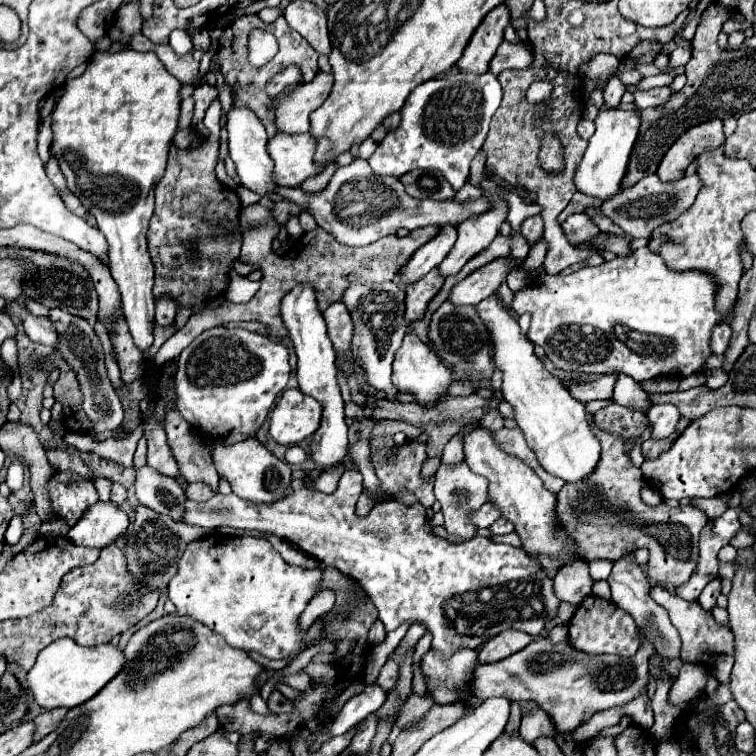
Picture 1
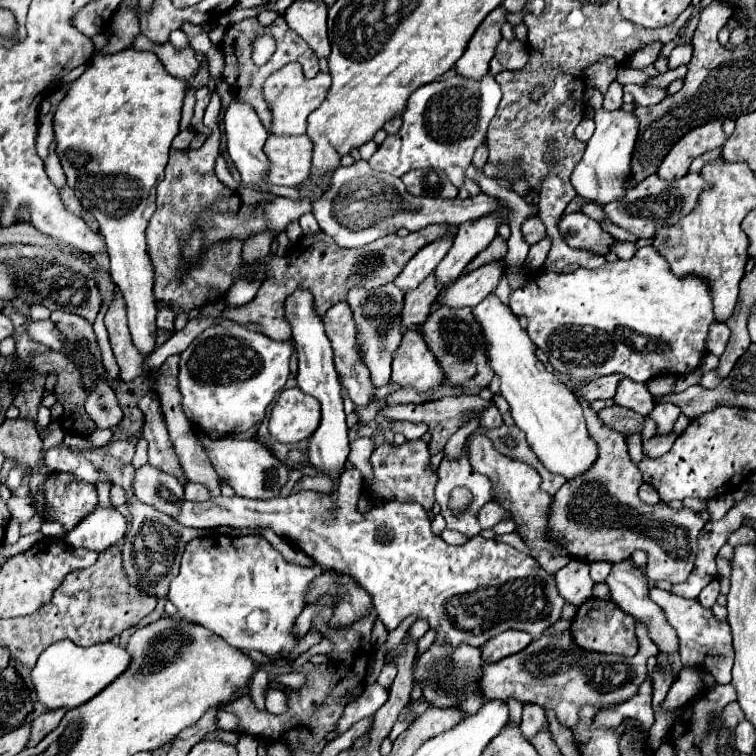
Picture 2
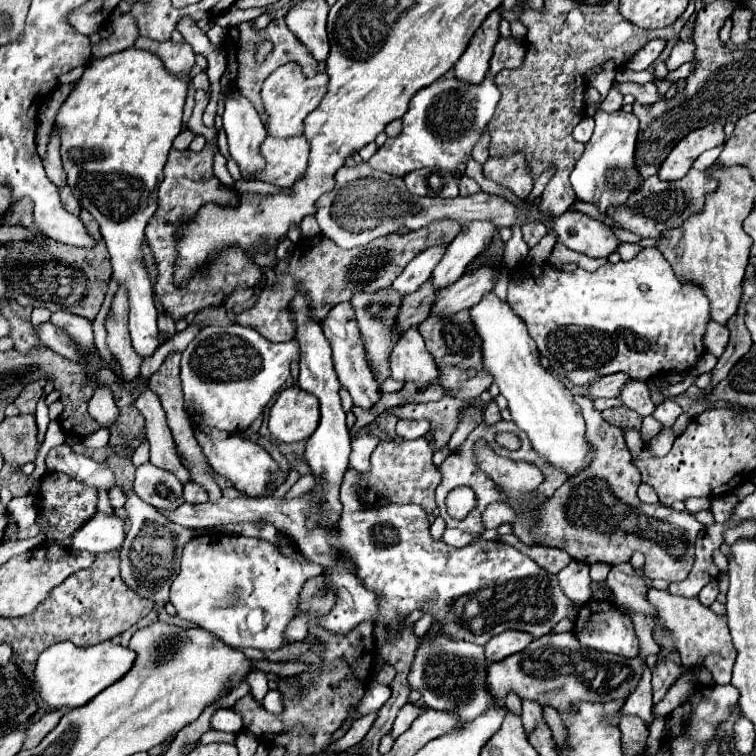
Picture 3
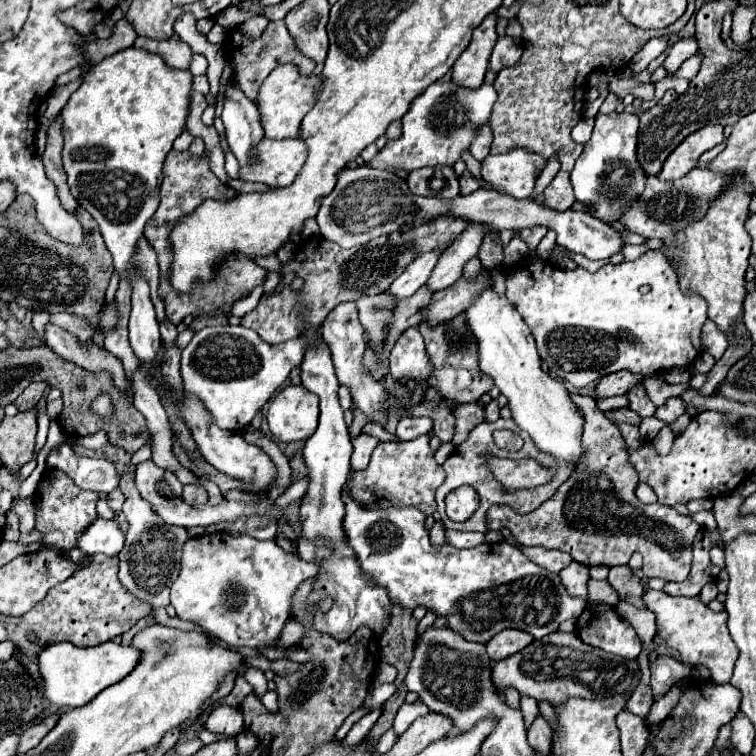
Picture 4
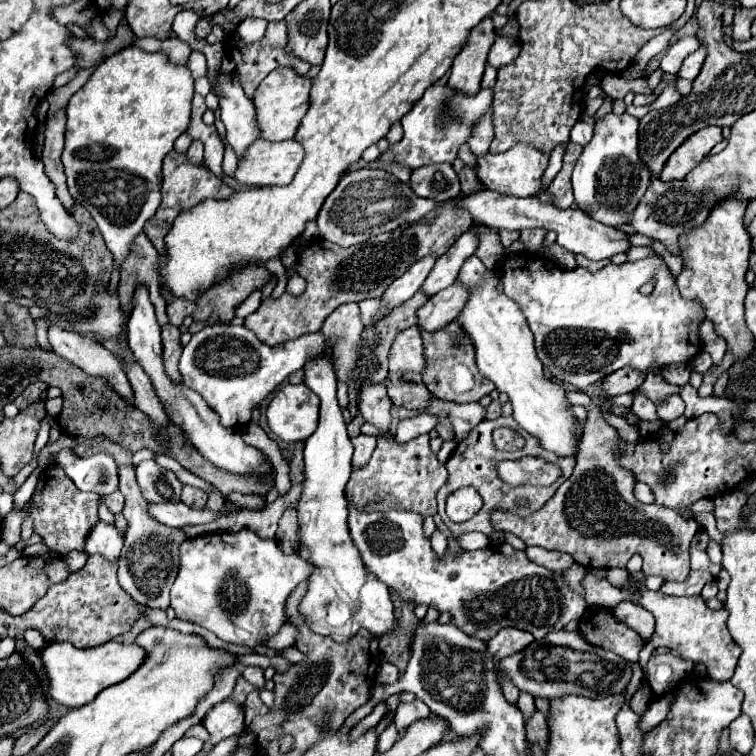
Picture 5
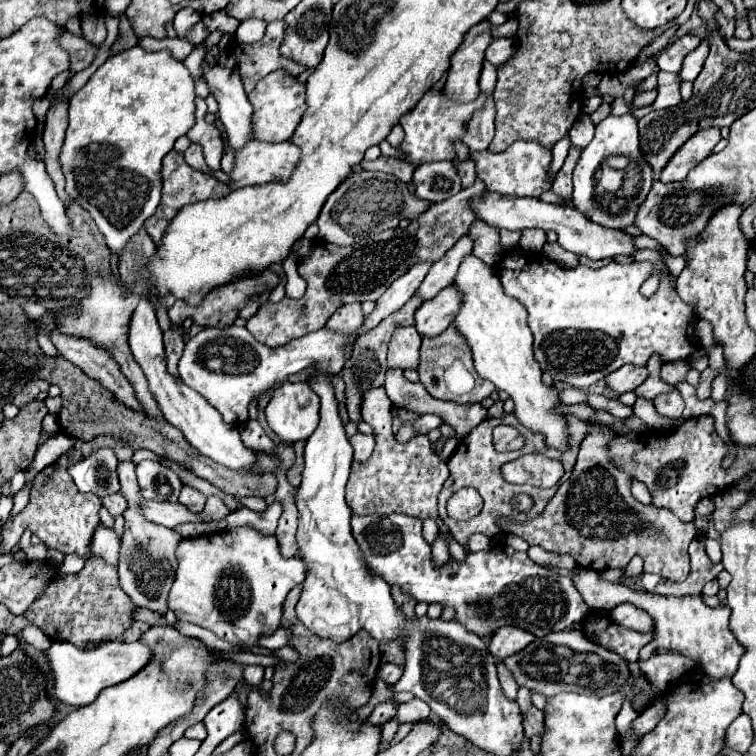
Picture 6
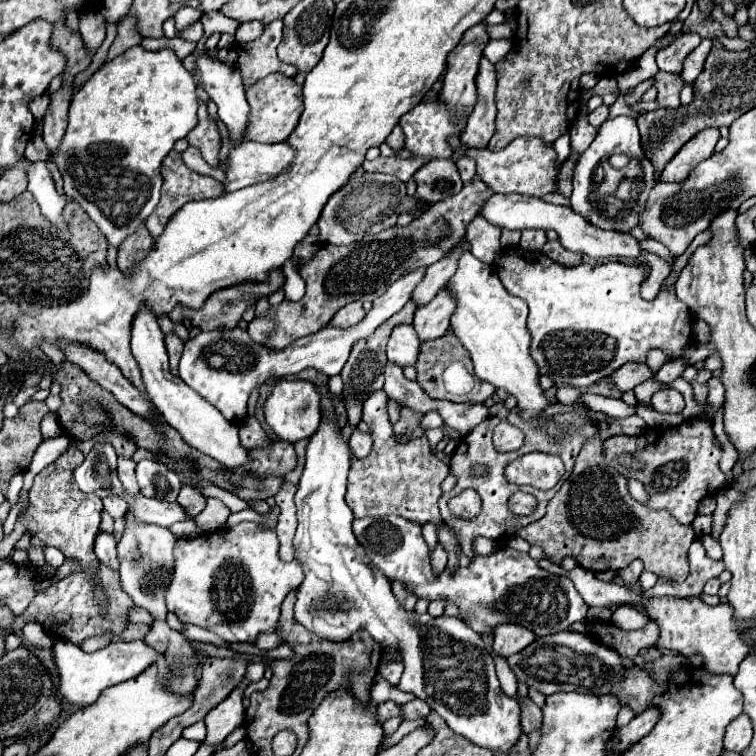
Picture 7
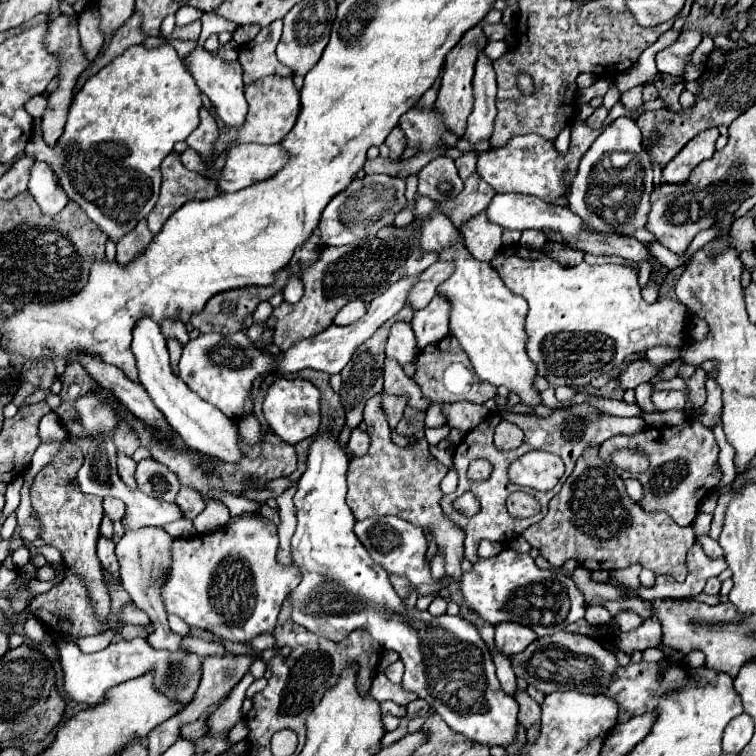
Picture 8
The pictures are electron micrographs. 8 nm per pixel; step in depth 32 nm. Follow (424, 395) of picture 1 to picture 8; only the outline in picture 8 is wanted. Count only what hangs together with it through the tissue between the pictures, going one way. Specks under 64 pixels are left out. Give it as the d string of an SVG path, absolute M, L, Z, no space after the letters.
M394 322L390 326L388 342L386 342L386 356L398 360L400 364L414 362L416 358L416 338L412 336L412 328L408 322Z

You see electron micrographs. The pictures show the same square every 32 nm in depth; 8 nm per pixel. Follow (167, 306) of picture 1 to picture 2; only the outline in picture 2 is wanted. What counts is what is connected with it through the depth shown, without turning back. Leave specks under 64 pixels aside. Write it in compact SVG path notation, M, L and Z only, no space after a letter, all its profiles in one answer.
M164 304L158 308L158 320L156 322L158 322L158 328L174 332L174 316L172 316L172 312L168 312L168 308L164 308Z

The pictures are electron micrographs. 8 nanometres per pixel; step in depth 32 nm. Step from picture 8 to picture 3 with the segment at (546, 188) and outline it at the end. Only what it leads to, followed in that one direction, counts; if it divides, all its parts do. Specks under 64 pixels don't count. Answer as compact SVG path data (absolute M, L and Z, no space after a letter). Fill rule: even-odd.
M582 118L580 124L572 130L572 136L576 142L588 142L594 130L594 118ZM514 152L510 156L498 156L498 158L490 156L484 162L482 172L486 178L504 186L518 198L528 198L528 194L532 192L530 162L522 152Z

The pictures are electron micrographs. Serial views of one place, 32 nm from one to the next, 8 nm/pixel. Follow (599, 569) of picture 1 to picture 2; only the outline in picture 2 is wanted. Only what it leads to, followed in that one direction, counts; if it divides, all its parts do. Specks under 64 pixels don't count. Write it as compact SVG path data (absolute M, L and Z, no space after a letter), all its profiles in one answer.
M592 562L590 564L590 576L592 576L592 580L594 582L604 582L608 572L610 572L610 568L612 568L612 564L608 564L608 562Z

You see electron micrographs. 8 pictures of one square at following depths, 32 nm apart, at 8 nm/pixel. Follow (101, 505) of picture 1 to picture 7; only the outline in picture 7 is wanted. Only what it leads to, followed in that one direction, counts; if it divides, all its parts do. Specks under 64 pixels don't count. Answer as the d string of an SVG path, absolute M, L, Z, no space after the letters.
M100 532L96 536L96 556L100 562L110 566L112 570L118 570L118 558L116 558L116 540L112 534Z

